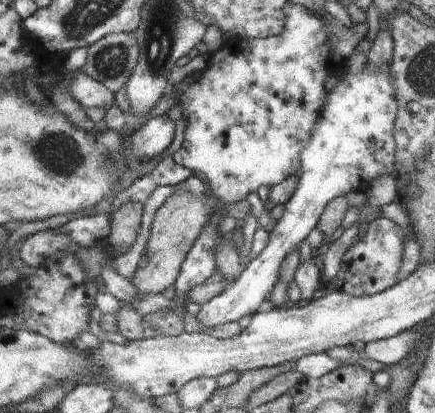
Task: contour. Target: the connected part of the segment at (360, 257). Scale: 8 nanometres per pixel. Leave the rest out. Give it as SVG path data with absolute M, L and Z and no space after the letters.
M378 217L370 222L364 236L357 238L345 252L341 270L333 280L333 288L346 292L352 297L374 295L398 283L397 274L401 268L404 251L404 232L394 221Z

